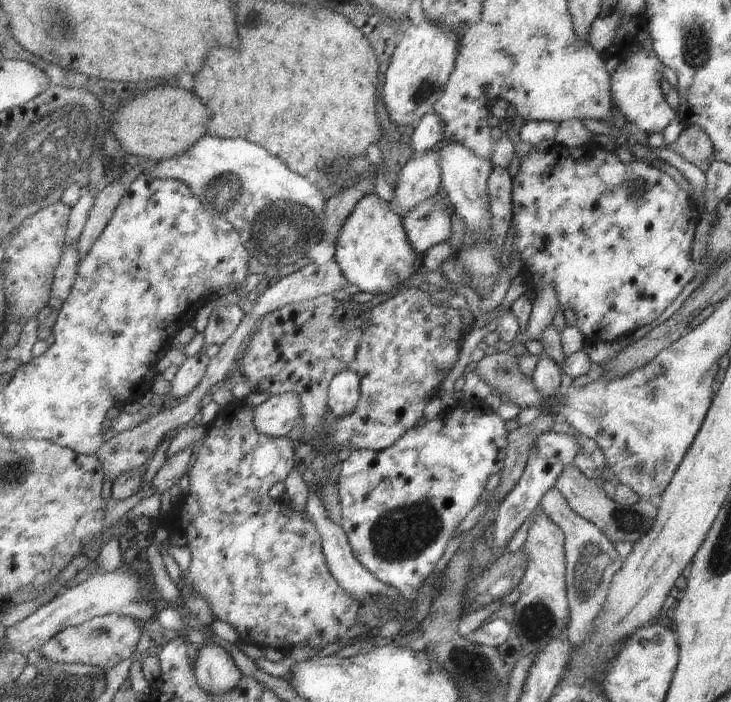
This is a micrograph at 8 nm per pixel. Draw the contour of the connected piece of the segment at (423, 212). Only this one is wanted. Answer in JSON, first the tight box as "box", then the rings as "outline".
{"box":[404,191,453,255],"outline":[[[440,191],[431,198],[425,198],[404,217],[409,242],[413,250],[421,255],[437,244],[448,243],[449,238],[453,236],[449,204],[443,200],[441,193]]]}

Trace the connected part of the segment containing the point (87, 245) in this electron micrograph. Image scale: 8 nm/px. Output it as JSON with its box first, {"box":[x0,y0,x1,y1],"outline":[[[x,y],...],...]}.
{"box":[79,179,128,261],"outline":[[[116,179],[100,193],[82,236],[79,238],[81,261],[85,260],[89,250],[97,242],[97,238],[103,234],[103,230],[111,222],[111,218],[113,218],[113,214],[121,203],[123,196],[127,194],[127,189],[128,185],[121,182],[120,179]]]}

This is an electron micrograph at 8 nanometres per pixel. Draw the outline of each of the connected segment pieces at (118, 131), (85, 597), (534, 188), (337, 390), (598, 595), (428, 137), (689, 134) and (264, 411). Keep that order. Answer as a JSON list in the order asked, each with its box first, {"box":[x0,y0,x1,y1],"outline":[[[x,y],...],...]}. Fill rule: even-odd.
[{"box":[113,86,211,162],"outline":[[[157,86],[153,90],[137,94],[135,98],[127,98],[121,104],[117,114],[113,116],[113,134],[115,134],[115,140],[119,142],[126,154],[133,154],[133,156],[139,156],[139,158],[148,158],[159,162],[169,160],[169,158],[179,158],[179,156],[187,154],[201,138],[209,135],[210,126],[207,124],[209,116],[211,116],[209,108],[203,106],[199,102],[199,98],[195,98],[189,90],[171,88],[171,86]]]},{"box":[2,566,157,656],"outline":[[[121,566],[111,573],[94,575],[88,577],[84,582],[74,586],[72,589],[61,590],[51,602],[40,606],[26,619],[6,628],[2,648],[17,651],[27,656],[29,652],[40,650],[56,634],[69,627],[74,627],[94,618],[116,614],[121,617],[131,617],[133,620],[144,622],[148,626],[155,627],[157,612],[147,603],[142,602],[142,582],[133,571],[127,571],[127,566]]]},{"box":[513,142,699,343],"outline":[[[596,142],[585,144],[575,153],[565,148],[565,146],[554,143],[547,150],[529,151],[521,159],[520,169],[513,182],[513,215],[516,233],[516,237],[513,239],[513,247],[515,250],[519,250],[523,262],[525,262],[524,271],[533,276],[531,288],[535,288],[535,293],[539,294],[543,286],[551,284],[555,288],[557,296],[559,296],[560,310],[563,313],[565,310],[573,312],[575,315],[575,327],[584,335],[587,342],[613,343],[618,341],[619,338],[650,324],[658,316],[661,316],[661,313],[679,296],[683,287],[695,276],[696,261],[691,257],[691,242],[693,242],[695,234],[695,220],[699,223],[699,212],[695,212],[695,206],[689,200],[690,196],[681,188],[678,188],[677,184],[661,170],[638,161],[621,163],[613,154],[613,151],[605,150]],[[637,182],[641,184],[641,196],[633,198],[631,188]]]},{"box":[328,367,362,416],"outline":[[[351,367],[339,372],[331,382],[328,396],[328,406],[335,416],[345,416],[353,412],[362,398],[361,376]]]},{"box":[543,486,623,650],"outline":[[[557,486],[543,498],[543,511],[551,518],[551,522],[557,524],[566,535],[567,556],[567,599],[569,606],[569,618],[567,624],[567,639],[571,650],[575,650],[577,644],[591,634],[591,622],[597,620],[599,612],[603,610],[603,602],[607,596],[607,588],[611,578],[617,570],[623,566],[622,558],[617,555],[613,544],[589,522],[579,518],[567,506],[567,500]]]},{"box":[412,114,445,155],"outline":[[[427,114],[416,127],[412,137],[414,155],[430,152],[444,144],[445,122],[437,114]]]},{"box":[673,126,713,167],"outline":[[[697,126],[683,127],[673,144],[673,152],[696,167],[713,154],[709,138]]]},{"box":[255,392,303,437],"outline":[[[295,392],[284,393],[281,395],[271,396],[259,406],[255,407],[255,426],[259,432],[273,437],[285,437],[291,430],[299,418],[303,418],[303,404],[299,394]]]}]

